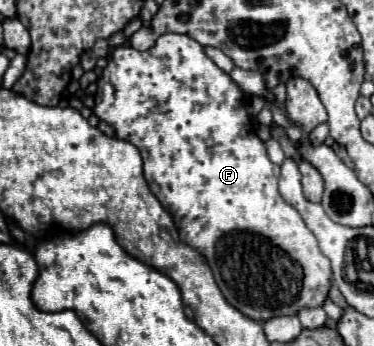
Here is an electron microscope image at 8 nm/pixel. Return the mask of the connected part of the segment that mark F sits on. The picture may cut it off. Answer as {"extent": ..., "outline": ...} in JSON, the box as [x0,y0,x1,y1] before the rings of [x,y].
{"extent":[93,34,331,322],"outline":[[[163,34],[155,40],[155,46],[139,52],[133,50],[129,44],[117,46],[111,50],[109,54],[109,64],[103,68],[99,80],[97,80],[97,92],[95,92],[95,106],[93,106],[93,114],[111,124],[115,128],[115,136],[131,142],[133,146],[139,148],[141,156],[143,156],[143,172],[145,172],[145,180],[151,188],[151,192],[155,194],[155,198],[165,206],[165,210],[171,212],[175,226],[179,230],[179,238],[193,246],[195,250],[201,250],[201,254],[207,258],[207,264],[217,280],[217,286],[221,288],[223,296],[227,298],[229,304],[233,304],[237,310],[241,310],[245,316],[257,320],[257,322],[265,322],[265,318],[273,318],[273,314],[297,314],[301,308],[309,308],[309,306],[321,306],[321,302],[327,298],[329,286],[331,286],[331,266],[329,260],[321,254],[315,236],[311,234],[311,230],[305,226],[303,218],[297,214],[297,210],[293,210],[293,206],[289,206],[279,190],[277,190],[277,180],[279,180],[279,166],[273,164],[267,158],[265,152],[265,144],[257,138],[257,134],[251,128],[249,116],[247,116],[247,98],[245,94],[241,94],[241,90],[237,90],[237,84],[229,78],[229,74],[225,74],[221,68],[217,68],[203,52],[203,46],[199,42],[195,42],[189,36],[183,34]]]}

